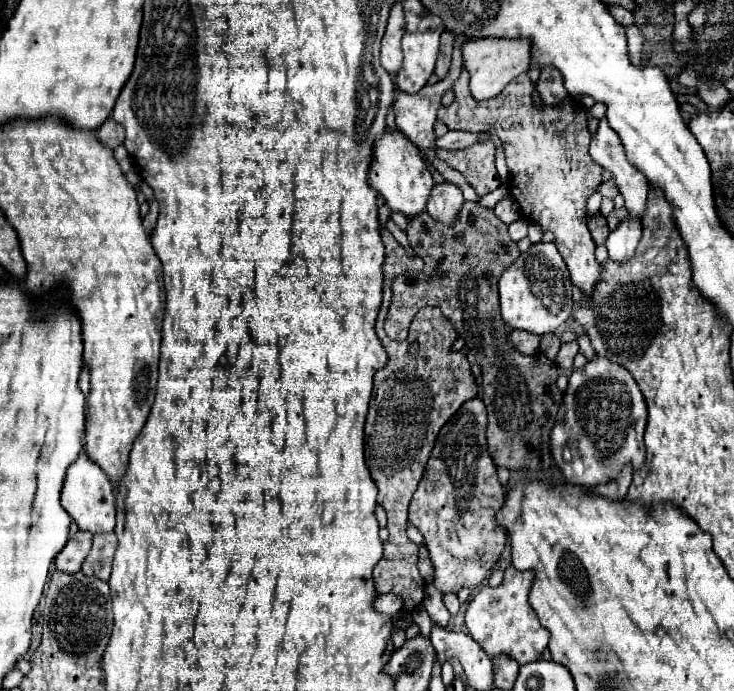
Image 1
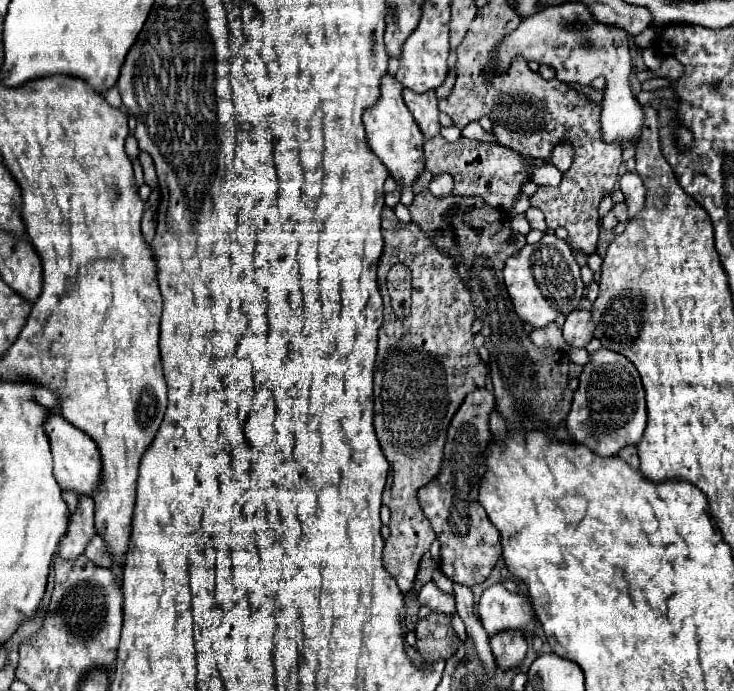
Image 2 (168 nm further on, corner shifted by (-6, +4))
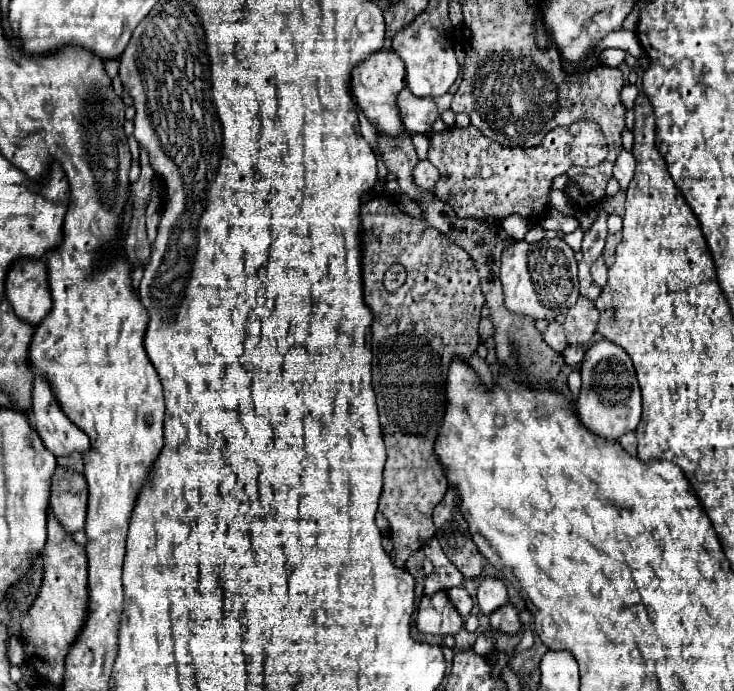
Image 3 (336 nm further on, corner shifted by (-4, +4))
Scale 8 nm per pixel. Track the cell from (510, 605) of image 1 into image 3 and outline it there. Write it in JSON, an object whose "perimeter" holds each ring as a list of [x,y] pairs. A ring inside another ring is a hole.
{"perimeter":[[[485,577],[477,589],[477,605],[483,615],[491,615],[497,611],[497,607],[503,607],[509,603],[507,587],[501,579],[497,577]]]}

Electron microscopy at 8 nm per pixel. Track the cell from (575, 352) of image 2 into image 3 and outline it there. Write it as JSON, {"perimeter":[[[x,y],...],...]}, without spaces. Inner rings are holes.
{"perimeter":[[[569,345],[561,355],[563,355],[563,359],[565,359],[565,363],[567,365],[571,365],[571,367],[575,367],[575,365],[579,365],[581,361],[583,361],[583,353],[585,353],[585,347],[575,347],[575,345]]]}

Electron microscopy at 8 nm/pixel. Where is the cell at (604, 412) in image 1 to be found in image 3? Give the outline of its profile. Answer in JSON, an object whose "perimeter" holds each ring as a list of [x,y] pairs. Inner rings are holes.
{"perimeter":[[[607,339],[589,347],[581,363],[581,377],[583,385],[575,411],[585,429],[609,441],[617,441],[621,435],[637,429],[641,419],[641,391],[631,357],[621,347]]]}

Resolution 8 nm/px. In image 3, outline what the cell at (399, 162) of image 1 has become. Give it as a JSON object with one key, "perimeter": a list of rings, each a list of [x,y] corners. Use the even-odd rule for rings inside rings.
{"perimeter":[[[381,49],[377,55],[369,57],[361,65],[357,65],[353,71],[351,87],[353,87],[353,95],[357,99],[357,105],[361,107],[361,111],[369,119],[369,123],[381,135],[385,135],[387,139],[399,139],[405,133],[405,127],[401,127],[401,115],[399,115],[399,107],[397,107],[397,95],[403,87],[407,87],[405,67],[403,67],[403,61],[393,51]]]}

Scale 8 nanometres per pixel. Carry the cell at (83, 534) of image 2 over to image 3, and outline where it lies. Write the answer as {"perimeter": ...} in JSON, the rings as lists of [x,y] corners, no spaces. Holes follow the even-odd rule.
{"perimeter":[[[59,467],[53,477],[51,513],[69,535],[75,535],[77,531],[85,529],[87,497],[89,495],[85,477]]]}

